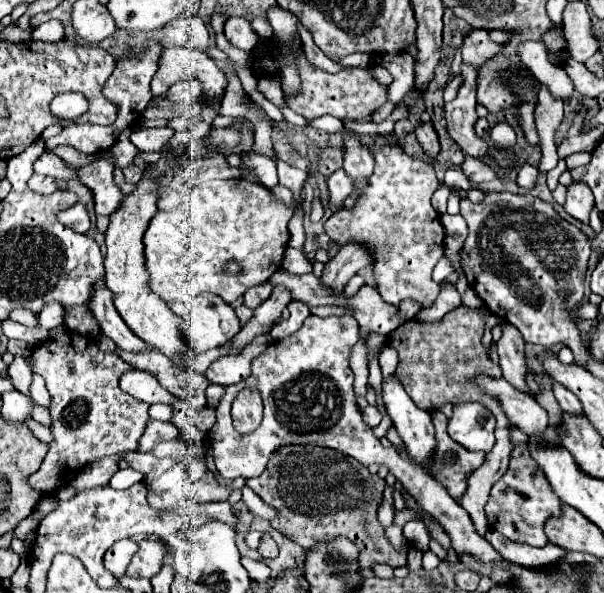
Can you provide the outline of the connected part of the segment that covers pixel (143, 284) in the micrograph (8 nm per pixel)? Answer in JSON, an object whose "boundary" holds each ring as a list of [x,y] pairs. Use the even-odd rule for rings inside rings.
{"boundary":[[[147,174],[139,180],[137,190],[129,196],[127,200],[111,216],[111,224],[105,232],[105,244],[107,244],[107,254],[105,254],[105,284],[113,292],[113,304],[119,312],[119,316],[125,320],[125,324],[147,344],[153,348],[161,350],[165,356],[173,354],[183,354],[185,358],[191,356],[193,348],[189,342],[183,338],[181,332],[181,320],[167,308],[167,304],[151,292],[149,286],[149,272],[145,268],[145,256],[143,256],[143,232],[147,232],[149,220],[157,212],[157,190],[155,190],[155,180],[149,180]]]}

